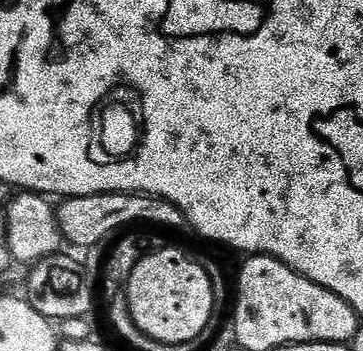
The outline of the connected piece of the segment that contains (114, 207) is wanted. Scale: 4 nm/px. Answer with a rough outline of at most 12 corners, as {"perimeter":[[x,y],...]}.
{"perimeter":[[140,193],[68,197],[63,238],[82,249],[137,221],[178,229],[180,207]]}

